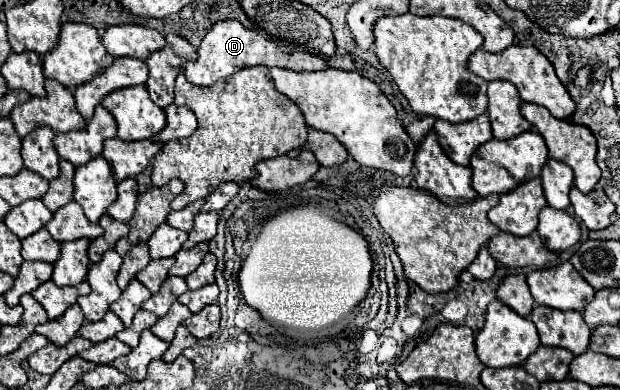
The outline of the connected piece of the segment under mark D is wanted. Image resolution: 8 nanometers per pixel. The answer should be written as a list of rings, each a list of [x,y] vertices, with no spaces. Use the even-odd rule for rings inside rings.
[[[224,20],[224,22],[216,22],[208,30],[208,34],[204,36],[204,40],[202,40],[202,44],[198,48],[198,58],[186,64],[184,74],[196,86],[212,86],[214,82],[234,74],[240,68],[258,66],[258,64],[264,64],[268,68],[270,66],[280,66],[280,68],[288,68],[288,70],[296,70],[296,72],[306,72],[306,70],[312,72],[312,70],[326,70],[328,68],[326,60],[316,56],[316,54],[300,52],[300,50],[284,52],[266,34],[250,30],[250,28],[246,28],[244,24],[240,24],[236,20]]]

